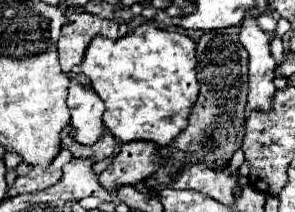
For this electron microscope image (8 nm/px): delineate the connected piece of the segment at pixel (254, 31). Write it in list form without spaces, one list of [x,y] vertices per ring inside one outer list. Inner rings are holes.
[[[246,18],[242,22],[240,42],[250,54],[250,74],[248,74],[248,110],[270,112],[274,102],[274,68],[276,62],[270,54],[270,36],[264,34],[256,18]]]

